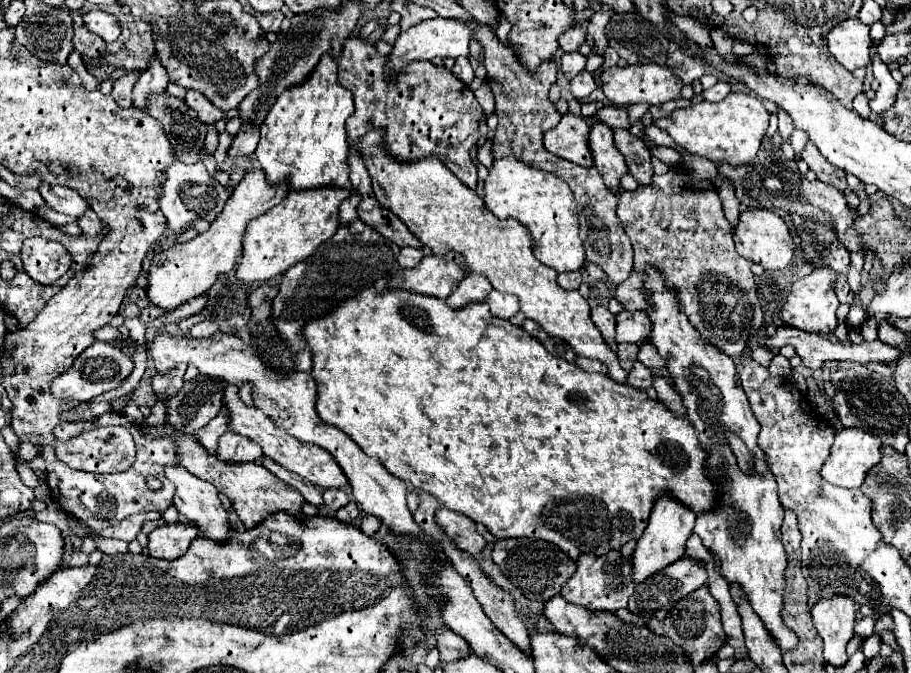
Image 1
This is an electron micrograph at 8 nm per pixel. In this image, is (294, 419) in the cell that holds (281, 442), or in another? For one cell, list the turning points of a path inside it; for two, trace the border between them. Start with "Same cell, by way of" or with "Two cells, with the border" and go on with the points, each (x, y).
Two cells, with the border (257, 406), (269, 416), (278, 429), (282, 429), (282, 431), (289, 433), (292, 437), (296, 437), (302, 443), (317, 445), (323, 449)

